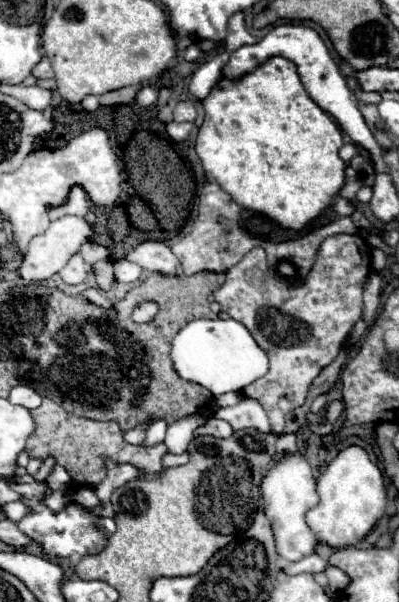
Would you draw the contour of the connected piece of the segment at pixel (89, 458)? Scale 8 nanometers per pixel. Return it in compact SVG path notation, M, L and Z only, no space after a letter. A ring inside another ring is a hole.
M43 398L43 404L35 410L31 410L31 416L33 416L37 428L25 446L29 456L47 458L49 454L53 454L55 460L69 470L69 474L77 480L77 484L89 484L91 488L95 488L105 478L105 460L107 458L111 458L115 462L135 464L147 476L157 474L163 468L161 458L167 452L165 444L157 444L153 448L131 446L123 440L123 432L119 430L119 426L115 422L97 422L97 420L73 416L73 414L65 412L51 398Z

